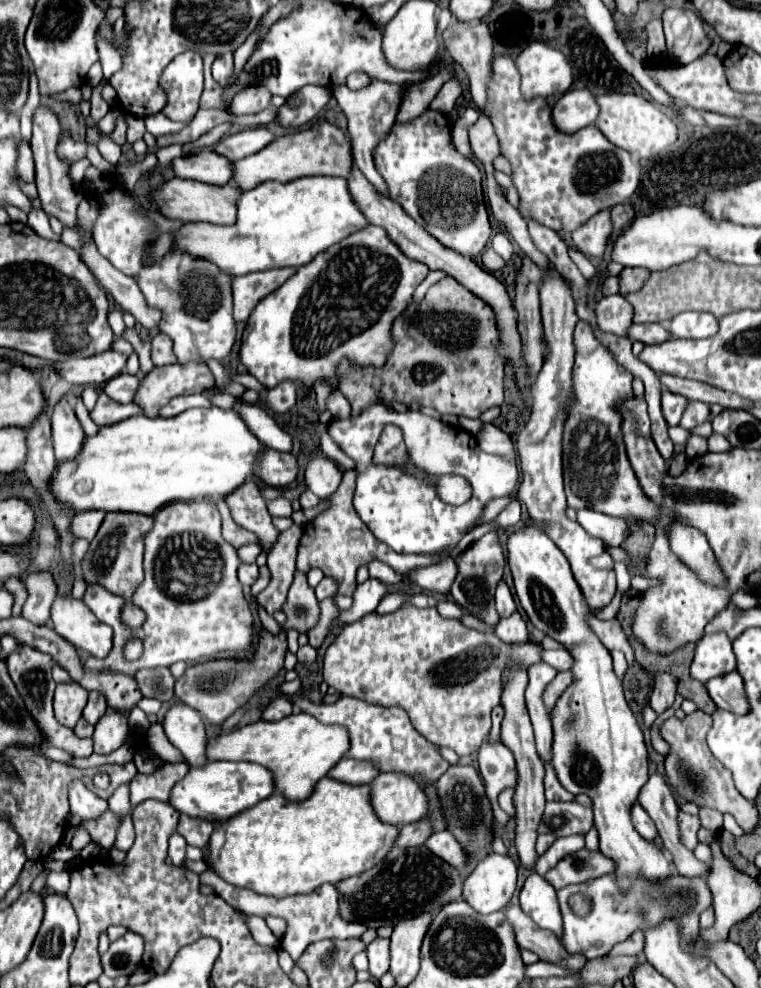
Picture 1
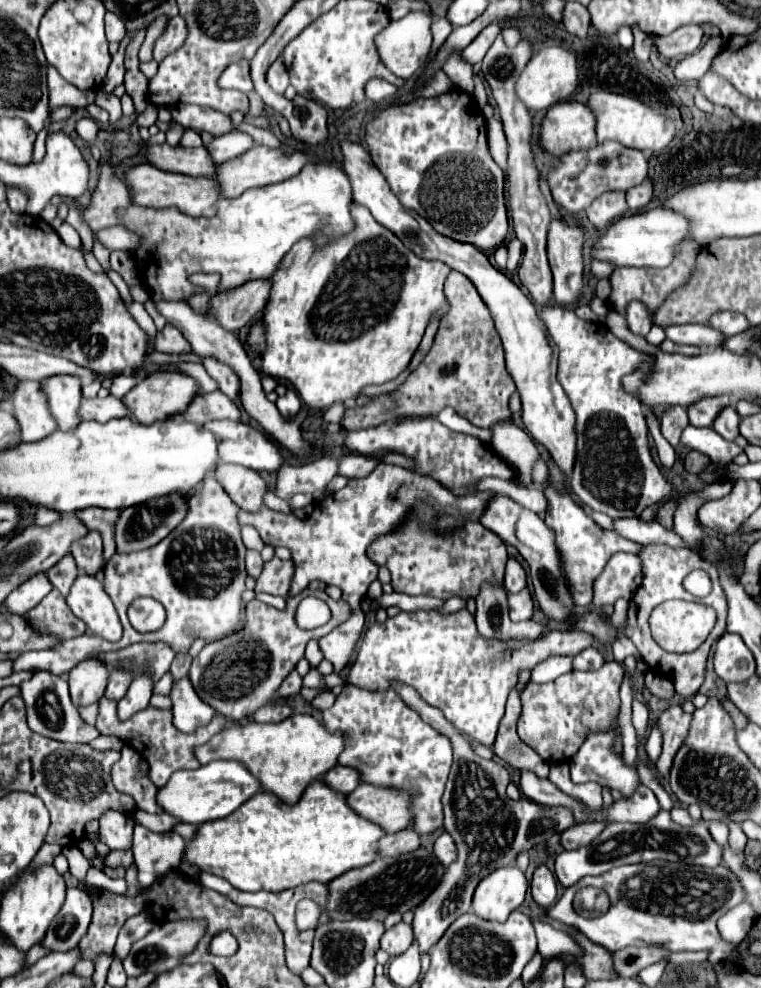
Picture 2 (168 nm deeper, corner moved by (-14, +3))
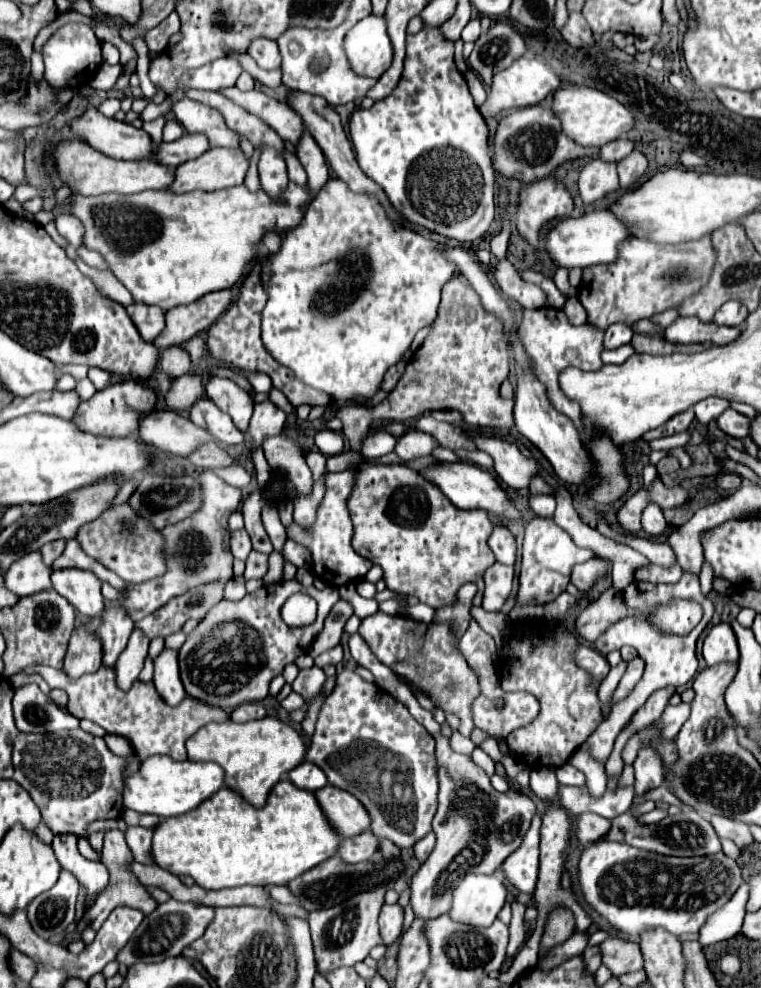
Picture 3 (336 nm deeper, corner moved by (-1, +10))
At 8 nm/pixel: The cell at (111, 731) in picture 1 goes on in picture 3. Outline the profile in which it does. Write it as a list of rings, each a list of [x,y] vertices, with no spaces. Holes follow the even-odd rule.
[[[134,630],[128,638],[126,648],[122,650],[122,654],[116,660],[116,678],[118,678],[118,686],[130,688],[134,680],[138,680],[138,674],[144,666],[144,658],[148,654],[148,636],[142,630]]]

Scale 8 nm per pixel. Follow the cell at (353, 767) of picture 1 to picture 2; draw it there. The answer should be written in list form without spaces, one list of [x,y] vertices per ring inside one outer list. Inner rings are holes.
[[[337,765],[323,779],[325,779],[325,783],[331,785],[331,789],[335,789],[339,793],[351,793],[363,783],[361,771],[355,767],[345,767],[345,765]]]

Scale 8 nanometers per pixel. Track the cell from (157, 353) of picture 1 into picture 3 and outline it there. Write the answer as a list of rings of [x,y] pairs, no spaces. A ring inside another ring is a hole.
[[[130,304],[126,312],[134,326],[138,328],[144,342],[152,342],[164,328],[164,310],[148,304]]]

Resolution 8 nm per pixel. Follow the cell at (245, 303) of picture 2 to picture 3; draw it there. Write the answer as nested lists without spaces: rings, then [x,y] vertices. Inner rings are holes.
[[[230,290],[210,292],[192,304],[176,306],[166,312],[166,326],[152,344],[156,348],[170,348],[176,344],[184,344],[198,332],[208,330],[228,306],[230,306]]]

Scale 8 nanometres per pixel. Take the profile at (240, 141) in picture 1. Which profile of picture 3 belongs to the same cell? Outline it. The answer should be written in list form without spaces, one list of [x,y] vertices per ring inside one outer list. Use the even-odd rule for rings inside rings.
[[[184,134],[182,138],[178,138],[178,140],[170,142],[170,144],[162,142],[154,150],[152,156],[156,158],[156,162],[160,162],[164,166],[176,168],[176,166],[204,154],[206,148],[210,148],[210,144],[202,134]]]

